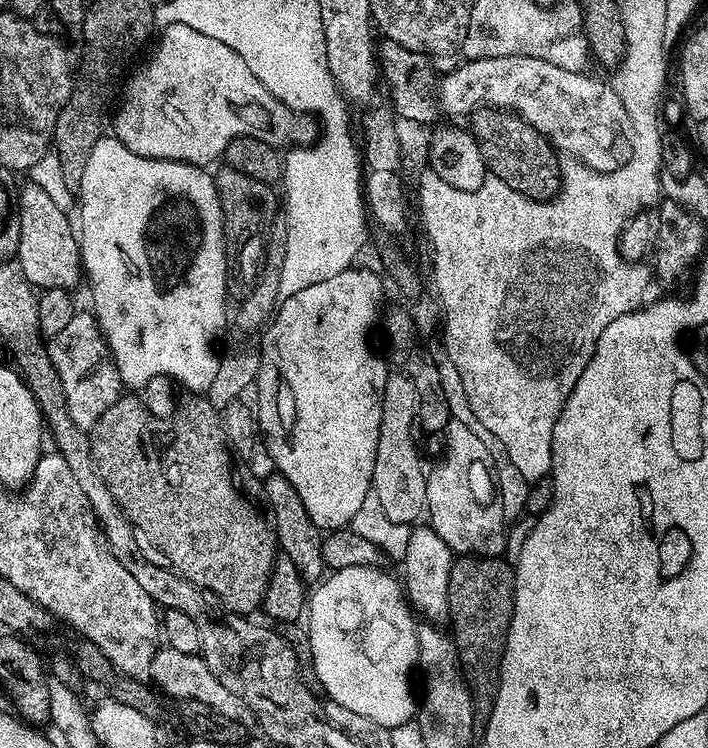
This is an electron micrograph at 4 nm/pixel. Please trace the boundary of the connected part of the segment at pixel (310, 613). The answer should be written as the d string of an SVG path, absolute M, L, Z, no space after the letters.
M346 566L346 570L325 575L311 589L306 604L306 627L314 670L324 687L323 695L338 702L338 706L346 706L346 710L354 710L354 714L362 714L362 718L370 718L370 722L378 722L391 730L409 723L417 715L418 700L412 697L411 676L412 672L414 676L420 651L416 637L417 617L406 599L401 581L384 570L380 566Z

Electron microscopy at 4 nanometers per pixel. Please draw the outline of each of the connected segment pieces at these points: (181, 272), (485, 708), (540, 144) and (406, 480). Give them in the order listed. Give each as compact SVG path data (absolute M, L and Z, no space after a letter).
M105 134L90 150L78 204L79 200L80 263L83 275L92 279L90 308L112 351L121 385L138 390L134 388L150 383L155 376L173 376L192 394L207 393L221 362L212 343L230 324L224 219L213 173L199 164L142 158L126 150L115 135Z
M460 554L452 561L448 586L450 635L460 659L460 669L472 699L474 729L482 730L490 718L500 685L500 667L506 650L506 638L514 614L516 570L507 559L498 556Z
M479 108L470 117L470 131L472 137L476 139L478 150L482 150L485 169L491 175L497 176L510 190L522 193L532 200L551 201L560 191L562 179L562 162L555 148L540 132L534 130L532 126L515 112L506 112L503 108Z
M392 370L389 371L388 377L386 378L386 390L382 394L382 426L378 430L378 454L374 458L374 474L372 475L372 490L371 495L378 498L378 503L382 506L382 511L386 513L386 518L390 518L390 522L398 522L399 524L411 525L412 520L416 520L425 511L428 499L426 498L426 486L428 485L428 477L426 475L426 467L420 461L420 452L416 449L416 440L412 437L412 428L414 432L414 425L416 424L416 395L414 394L414 386L410 383L410 378L404 375L403 371Z

